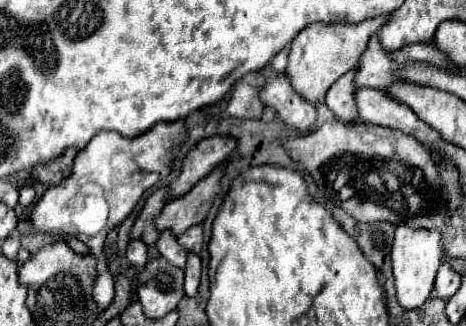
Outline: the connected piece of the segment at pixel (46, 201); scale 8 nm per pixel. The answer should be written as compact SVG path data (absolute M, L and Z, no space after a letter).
M184 119L174 123L156 123L152 129L134 139L126 139L114 131L100 131L90 139L86 149L76 155L74 169L68 179L56 187L50 187L34 207L30 217L34 231L44 231L50 235L76 235L96 257L98 277L92 293L100 309L106 309L114 299L114 277L104 253L106 235L132 213L144 191L170 175L174 151L186 141L186 137L188 127Z

